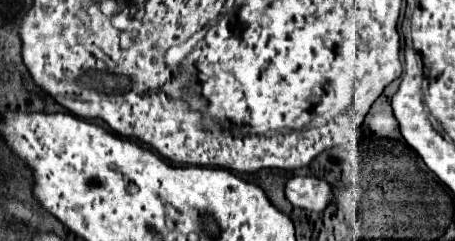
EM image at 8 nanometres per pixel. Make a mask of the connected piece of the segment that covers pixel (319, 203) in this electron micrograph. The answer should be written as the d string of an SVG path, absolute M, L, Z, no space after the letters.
M292 177L286 183L286 199L306 211L324 211L330 203L330 185L318 177Z

